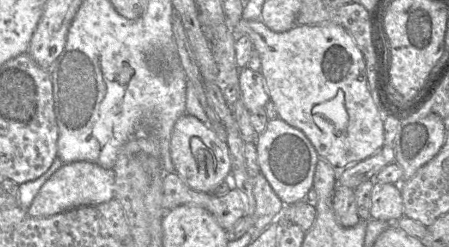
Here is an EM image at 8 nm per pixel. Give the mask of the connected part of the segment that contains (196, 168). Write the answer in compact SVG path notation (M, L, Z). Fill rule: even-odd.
M184 114L175 123L170 155L175 172L192 189L210 193L231 172L231 160L227 142L195 116Z

